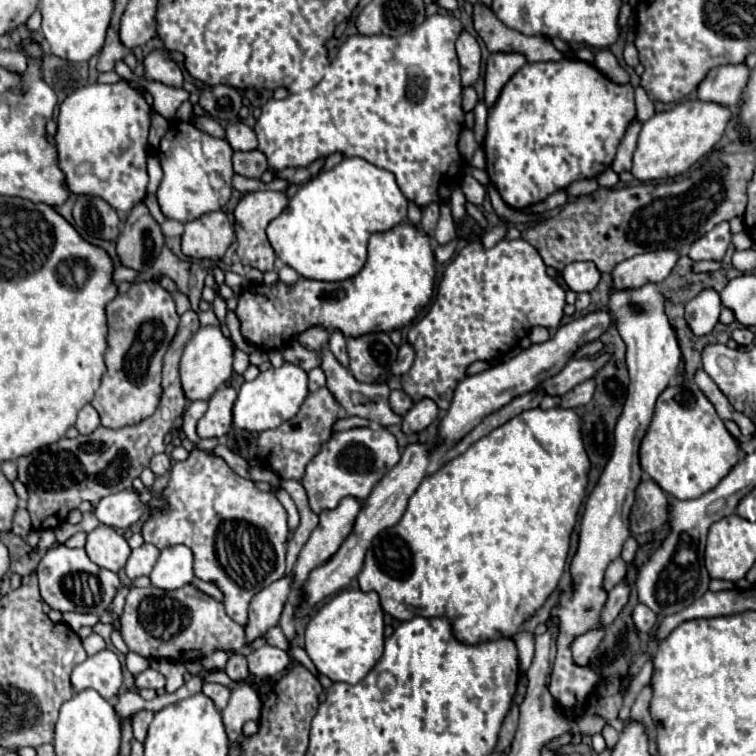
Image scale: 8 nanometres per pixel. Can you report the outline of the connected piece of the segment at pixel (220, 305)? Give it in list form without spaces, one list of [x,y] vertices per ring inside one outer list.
[[[216,297],[216,301],[212,303],[212,307],[214,307],[216,317],[220,319],[220,327],[222,327],[224,335],[230,335],[230,333],[228,333],[228,329],[226,329],[226,323],[224,323],[224,317],[226,317],[226,303],[224,303],[224,299],[222,299],[222,297]]]

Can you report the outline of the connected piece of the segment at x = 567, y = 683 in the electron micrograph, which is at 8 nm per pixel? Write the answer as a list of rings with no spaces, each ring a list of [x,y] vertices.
[[[648,281],[636,289],[616,289],[610,287],[610,313],[626,343],[626,365],[630,371],[630,387],[624,403],[624,411],[616,423],[616,447],[614,453],[604,467],[598,485],[590,493],[586,501],[586,509],[580,523],[580,543],[578,551],[572,559],[572,587],[562,593],[558,605],[552,609],[552,615],[560,619],[560,635],[558,635],[558,653],[552,669],[550,693],[560,705],[560,709],[582,709],[588,695],[596,693],[600,677],[594,671],[602,663],[590,663],[586,667],[576,667],[572,661],[570,645],[572,641],[586,633],[588,629],[598,625],[600,611],[606,601],[606,591],[602,589],[604,569],[610,561],[620,557],[624,541],[630,537],[630,509],[634,505],[634,491],[642,477],[642,467],[638,461],[640,441],[646,435],[650,421],[654,417],[654,405],[660,393],[668,387],[672,375],[678,371],[680,363],[680,347],[672,325],[664,313],[666,297],[658,289],[656,283]]]

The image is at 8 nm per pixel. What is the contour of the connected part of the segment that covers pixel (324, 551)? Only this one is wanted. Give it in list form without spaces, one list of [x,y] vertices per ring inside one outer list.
[[[344,497],[336,509],[326,509],[320,513],[318,527],[310,533],[306,545],[302,547],[298,561],[294,565],[294,581],[296,581],[296,595],[302,593],[302,585],[308,573],[326,563],[342,545],[342,541],[350,535],[356,515],[360,511],[362,501],[356,497]]]

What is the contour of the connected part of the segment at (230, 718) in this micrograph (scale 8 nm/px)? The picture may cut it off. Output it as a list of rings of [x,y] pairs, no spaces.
[[[242,685],[236,691],[232,691],[230,703],[222,711],[224,727],[226,727],[226,733],[228,733],[230,741],[238,739],[238,735],[242,733],[244,723],[250,717],[258,717],[260,715],[260,707],[262,707],[262,703],[260,703],[256,691],[250,685]]]

